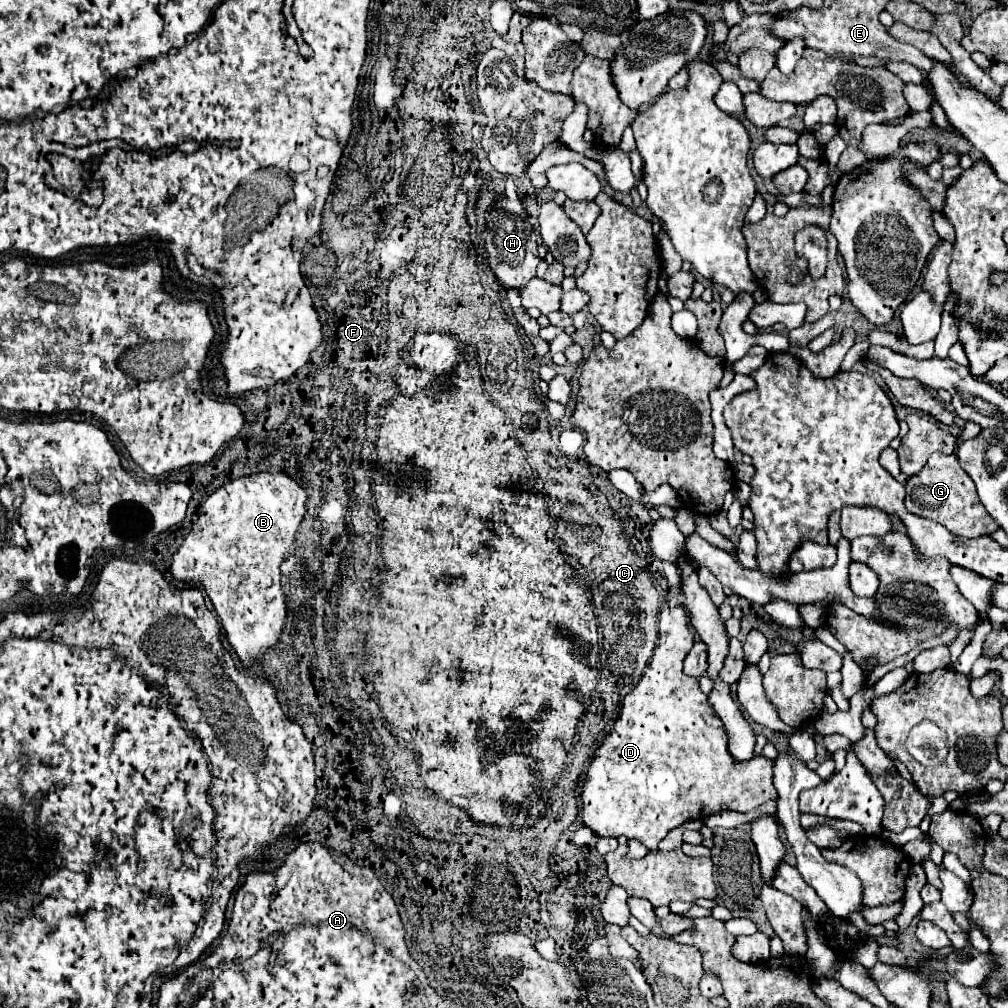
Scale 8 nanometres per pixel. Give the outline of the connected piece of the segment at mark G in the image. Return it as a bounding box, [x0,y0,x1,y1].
[905,452,999,538]

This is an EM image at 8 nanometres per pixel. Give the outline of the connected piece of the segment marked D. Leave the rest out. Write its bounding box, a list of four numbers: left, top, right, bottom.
[581,606,777,848]

